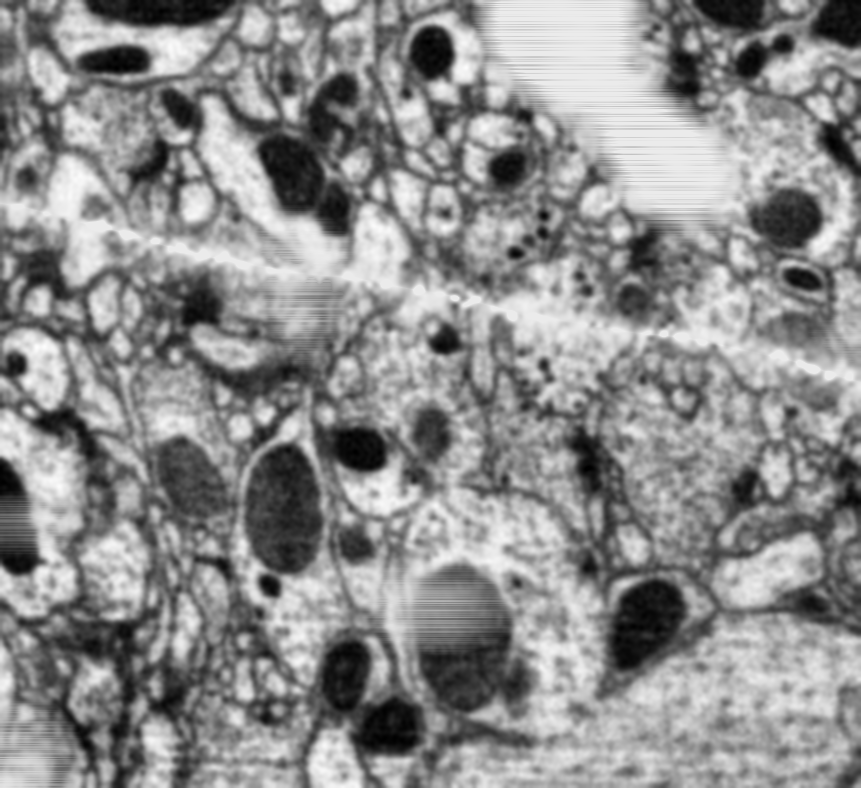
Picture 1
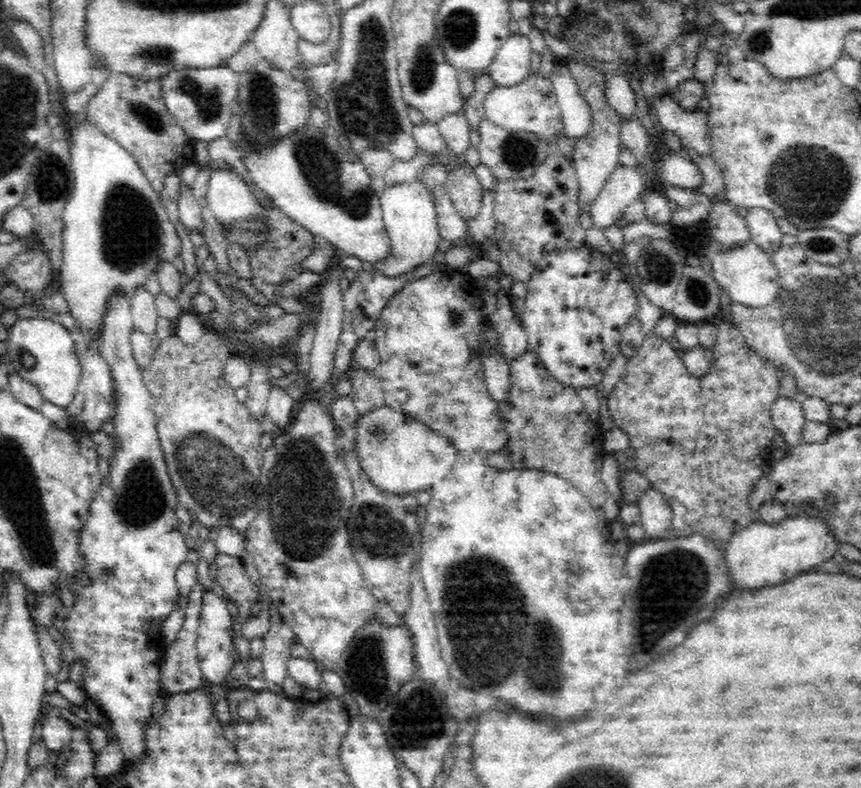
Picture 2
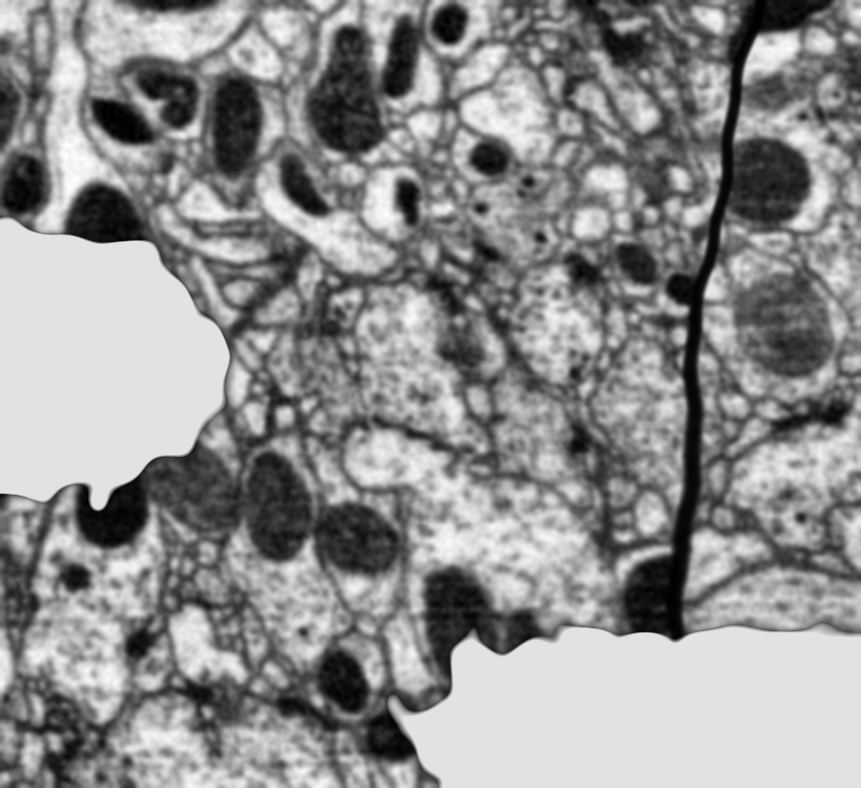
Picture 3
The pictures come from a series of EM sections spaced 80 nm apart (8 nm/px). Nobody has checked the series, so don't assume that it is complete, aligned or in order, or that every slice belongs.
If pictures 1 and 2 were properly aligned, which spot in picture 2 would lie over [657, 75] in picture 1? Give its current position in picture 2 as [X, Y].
[677, 48]

